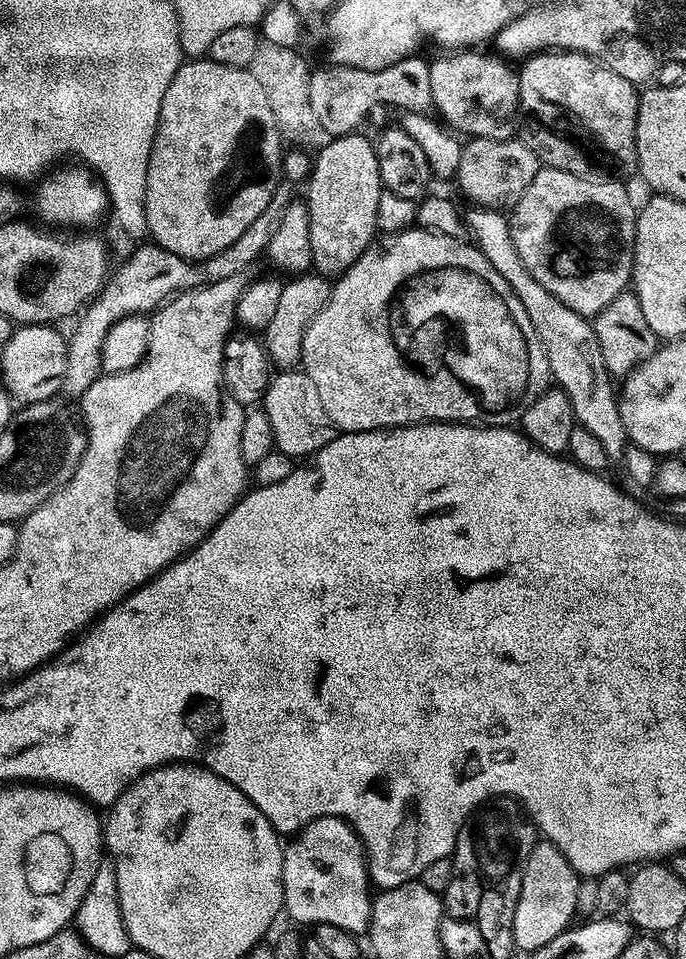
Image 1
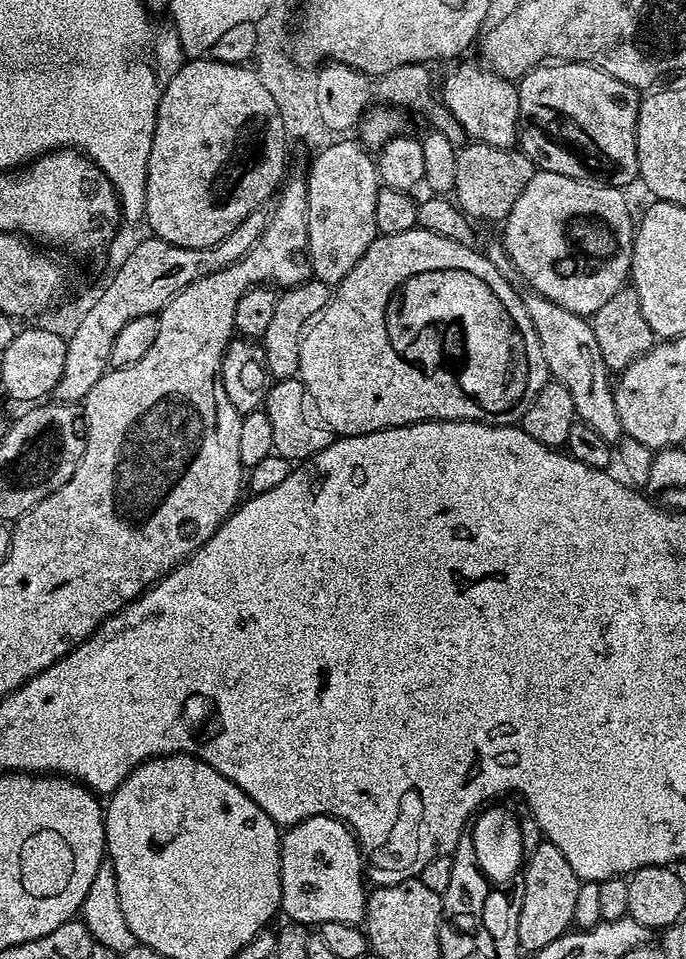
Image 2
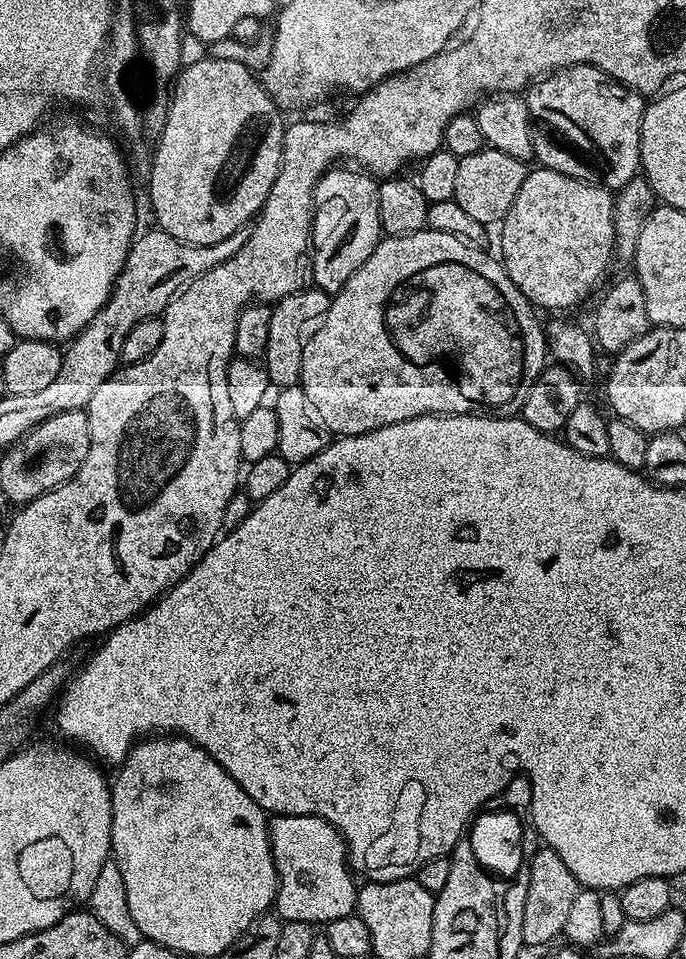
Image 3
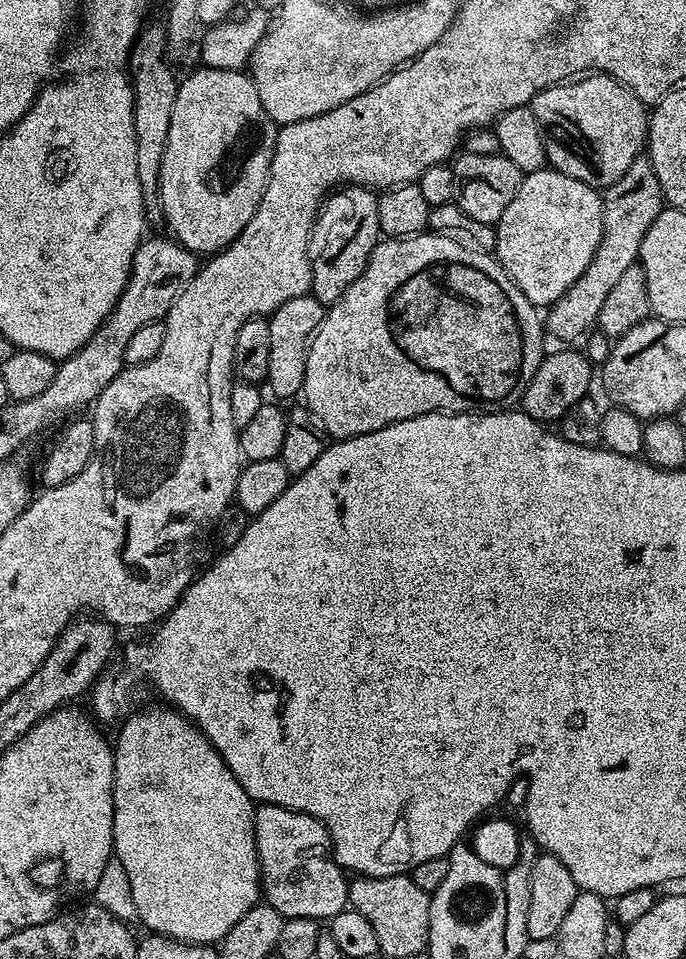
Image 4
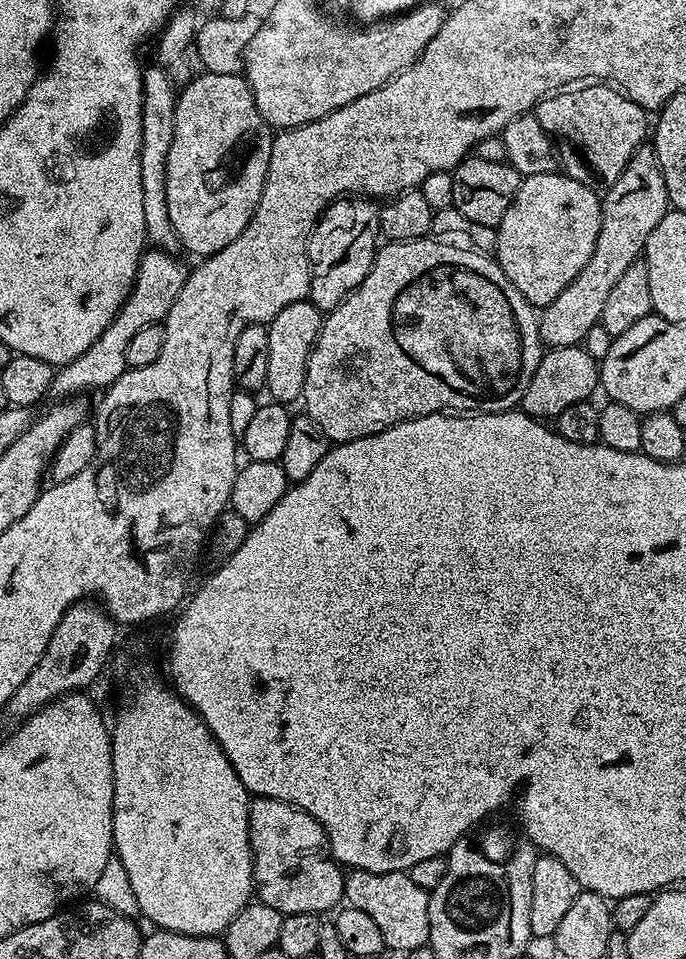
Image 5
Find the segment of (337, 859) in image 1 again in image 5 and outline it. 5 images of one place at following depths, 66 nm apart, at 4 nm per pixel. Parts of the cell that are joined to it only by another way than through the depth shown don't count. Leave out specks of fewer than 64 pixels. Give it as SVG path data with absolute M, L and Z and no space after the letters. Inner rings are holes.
M261 796L249 803L248 829L254 865L252 882L259 903L293 916L307 912L331 913L344 900L345 873L330 858L324 827L310 814L292 804Z

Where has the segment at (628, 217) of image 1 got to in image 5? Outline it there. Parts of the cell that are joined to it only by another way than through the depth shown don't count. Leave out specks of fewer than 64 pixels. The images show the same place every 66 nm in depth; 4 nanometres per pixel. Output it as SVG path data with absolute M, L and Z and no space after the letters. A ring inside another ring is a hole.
M559 171L521 179L510 210L495 227L494 259L512 285L537 309L554 302L578 278L582 266L590 262L598 242L600 202L596 188L574 182Z

